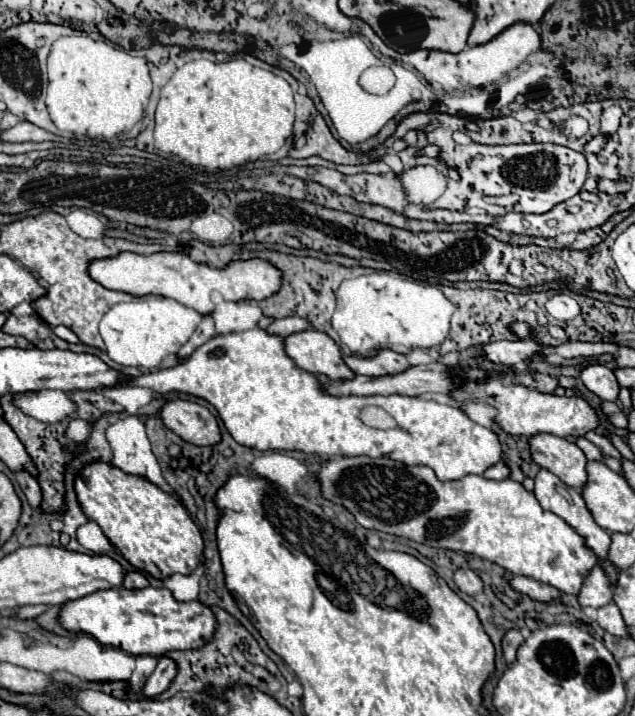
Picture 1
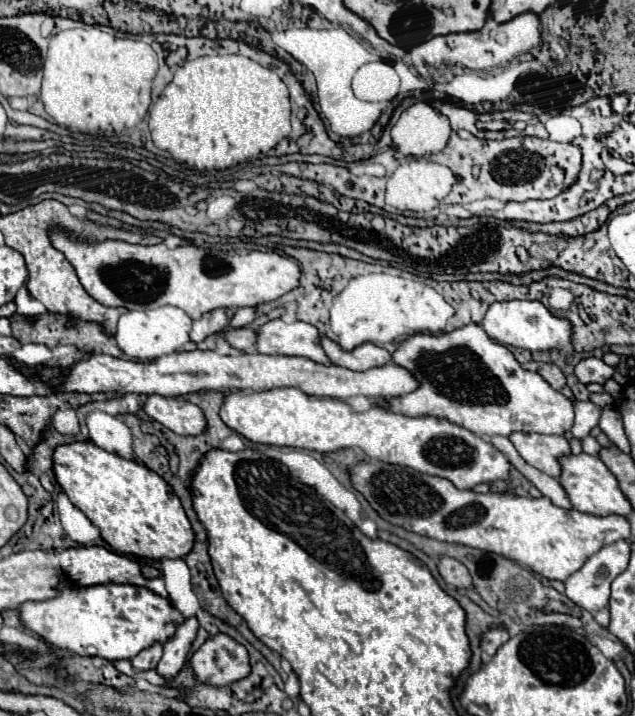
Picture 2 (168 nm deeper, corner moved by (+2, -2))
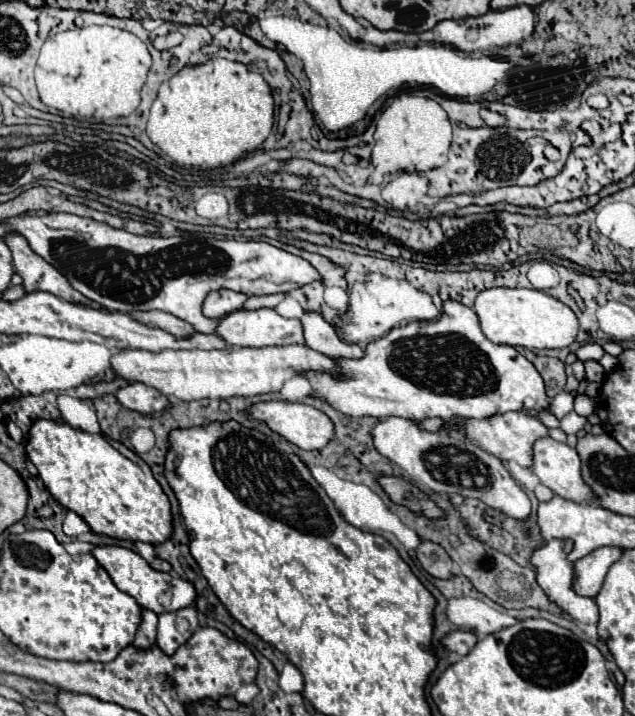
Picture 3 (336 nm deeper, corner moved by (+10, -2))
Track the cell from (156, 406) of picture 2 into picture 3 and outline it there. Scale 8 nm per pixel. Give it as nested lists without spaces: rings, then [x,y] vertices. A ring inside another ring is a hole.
[[[129,382],[125,388],[119,388],[115,396],[125,408],[141,414],[153,414],[153,412],[165,410],[169,404],[159,390],[145,386],[141,382]]]

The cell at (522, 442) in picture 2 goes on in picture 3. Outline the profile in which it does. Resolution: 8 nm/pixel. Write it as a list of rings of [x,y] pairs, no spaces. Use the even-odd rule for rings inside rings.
[[[505,412],[505,414],[493,414],[493,418],[449,418],[447,424],[441,428],[445,434],[463,434],[469,442],[475,446],[481,446],[485,452],[497,456],[499,460],[515,460],[519,466],[531,466],[533,458],[533,442],[541,436],[547,436],[547,428],[535,418],[521,412]]]

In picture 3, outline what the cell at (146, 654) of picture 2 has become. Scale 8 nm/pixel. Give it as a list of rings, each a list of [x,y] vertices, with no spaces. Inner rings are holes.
[[[143,610],[141,624],[137,628],[133,646],[135,648],[151,648],[155,644],[155,636],[157,636],[157,614],[153,614],[151,610]]]

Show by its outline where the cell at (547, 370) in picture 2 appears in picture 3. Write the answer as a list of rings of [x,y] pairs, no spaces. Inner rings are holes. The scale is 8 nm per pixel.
[[[537,356],[533,360],[537,372],[543,376],[545,380],[545,390],[547,390],[547,396],[553,398],[555,394],[559,394],[563,388],[565,388],[565,380],[567,380],[567,374],[565,374],[565,364],[559,360],[559,358],[549,358],[549,356]]]

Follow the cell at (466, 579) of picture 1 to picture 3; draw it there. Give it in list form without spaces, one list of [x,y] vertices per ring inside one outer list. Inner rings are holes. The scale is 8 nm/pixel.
[[[421,540],[417,546],[419,564],[435,578],[451,578],[451,556],[435,542]]]

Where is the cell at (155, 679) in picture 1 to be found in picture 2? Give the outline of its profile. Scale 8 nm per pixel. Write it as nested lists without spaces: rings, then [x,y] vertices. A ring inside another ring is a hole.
[[[195,616],[187,618],[183,624],[177,626],[175,636],[163,644],[163,656],[157,664],[159,676],[163,676],[165,680],[171,680],[179,674],[179,670],[183,668],[183,664],[187,660],[187,652],[197,634],[197,628],[199,628],[199,624],[197,624]]]

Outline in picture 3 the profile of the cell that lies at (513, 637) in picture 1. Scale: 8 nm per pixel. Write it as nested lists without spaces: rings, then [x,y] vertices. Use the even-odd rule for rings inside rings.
[[[455,630],[455,632],[449,632],[443,640],[441,640],[443,648],[447,652],[457,652],[459,656],[465,656],[469,654],[469,650],[477,644],[477,638],[473,632],[465,632],[465,630]]]

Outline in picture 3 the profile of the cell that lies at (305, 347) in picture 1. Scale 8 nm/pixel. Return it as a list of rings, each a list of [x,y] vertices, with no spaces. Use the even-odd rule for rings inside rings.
[[[257,308],[257,310],[233,310],[225,318],[219,320],[215,334],[219,334],[229,346],[249,346],[249,348],[261,348],[261,346],[287,346],[287,344],[305,344],[303,328],[299,320],[283,318],[273,308]]]

